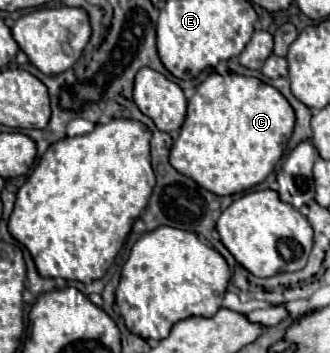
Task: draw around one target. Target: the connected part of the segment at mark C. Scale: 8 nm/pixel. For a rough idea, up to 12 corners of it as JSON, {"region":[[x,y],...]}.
{"region":[[214,72],[170,164],[218,196],[250,190],[296,116],[274,86]]}

